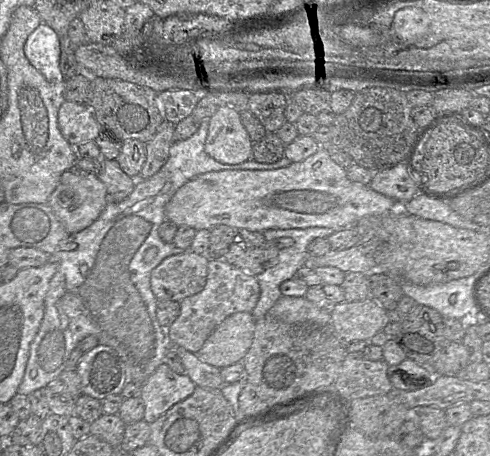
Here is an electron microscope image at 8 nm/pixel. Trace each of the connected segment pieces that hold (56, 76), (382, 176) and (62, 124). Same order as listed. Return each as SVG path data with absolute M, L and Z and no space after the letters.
M42 22L28 37L25 55L49 82L65 81L60 72L60 37Z
M404 163L378 171L369 186L399 203L409 202L416 196L416 185Z
M65 100L58 111L58 126L73 146L95 141L103 132L91 109L83 103Z

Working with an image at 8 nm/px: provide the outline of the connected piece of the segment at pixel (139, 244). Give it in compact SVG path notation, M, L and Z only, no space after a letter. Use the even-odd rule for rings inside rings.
M210 118L203 119L199 129L190 138L174 141L166 163L157 173L146 179L136 179L133 191L124 200L119 203L108 203L90 226L75 233L73 240L77 245L76 249L59 251L49 256L49 261L56 263L58 268L50 281L45 297L44 317L30 345L29 358L24 377L18 387L18 394L28 396L58 379L59 375L65 371L72 351L89 335L96 336L99 345L108 345L116 351L124 366L126 382L142 385L164 362L166 351L171 344L167 338L166 329L161 327L157 320L158 300L151 290L150 276L152 270L166 257L189 251L178 248L172 242L164 242L159 236L158 228L166 220L167 203L185 184L182 184L182 181L200 171L204 174L223 170L275 170L292 163L286 157L273 164L259 163L254 159L237 165L222 164L216 161L205 151L209 121ZM150 248L156 248L157 254L152 261L145 262L144 254Z

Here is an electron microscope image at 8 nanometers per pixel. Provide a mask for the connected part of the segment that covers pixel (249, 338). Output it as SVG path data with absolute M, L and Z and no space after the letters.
M251 312L232 314L215 328L195 355L219 369L241 362L252 345L255 328Z

